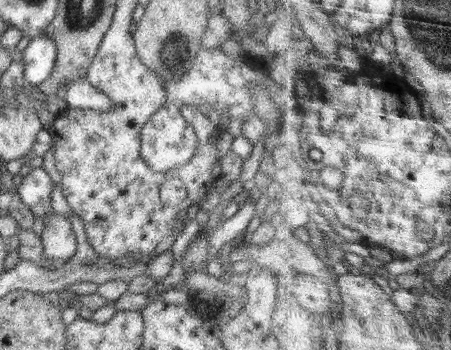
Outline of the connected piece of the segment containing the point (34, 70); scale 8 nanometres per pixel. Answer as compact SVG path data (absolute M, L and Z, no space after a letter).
M46 35L33 38L22 53L27 87L37 88L53 72L57 56L55 43Z

